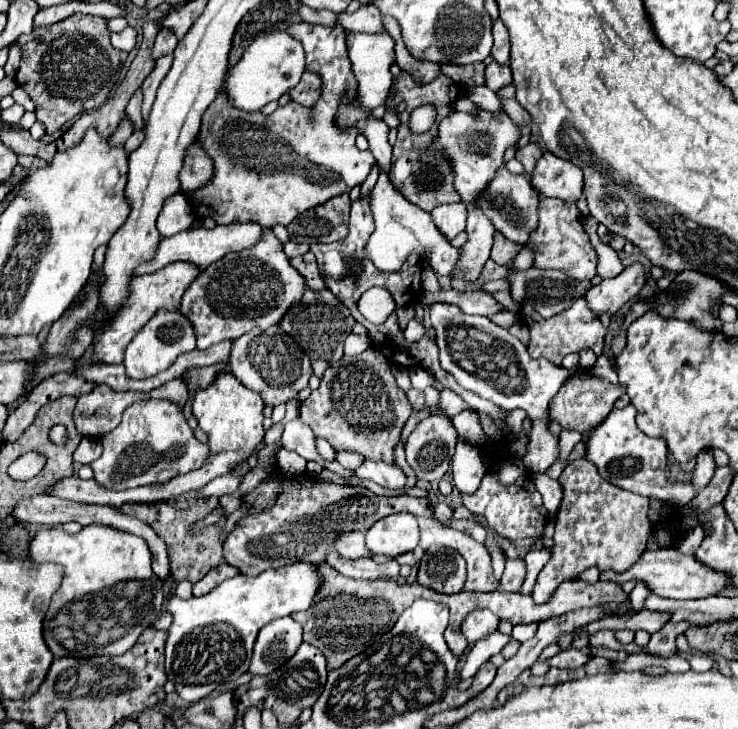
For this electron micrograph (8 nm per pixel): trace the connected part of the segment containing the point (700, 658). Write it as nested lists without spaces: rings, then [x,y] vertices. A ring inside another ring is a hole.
[[[696,653],[688,657],[691,669],[697,672],[705,672],[711,670],[713,667],[714,660],[709,656]]]

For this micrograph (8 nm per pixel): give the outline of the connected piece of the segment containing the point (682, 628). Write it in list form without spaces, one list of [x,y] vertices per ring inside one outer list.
[[[679,621],[679,623],[667,623],[661,631],[651,635],[651,641],[645,649],[649,649],[655,655],[661,657],[673,657],[677,655],[677,647],[675,647],[675,637],[679,633],[685,633],[687,627],[691,627],[689,621]]]

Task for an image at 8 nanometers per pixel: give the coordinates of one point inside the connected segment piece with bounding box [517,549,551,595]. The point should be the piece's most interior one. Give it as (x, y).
(535, 560)

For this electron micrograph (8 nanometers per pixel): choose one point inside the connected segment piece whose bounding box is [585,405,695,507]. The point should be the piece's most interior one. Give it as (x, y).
(626, 457)

